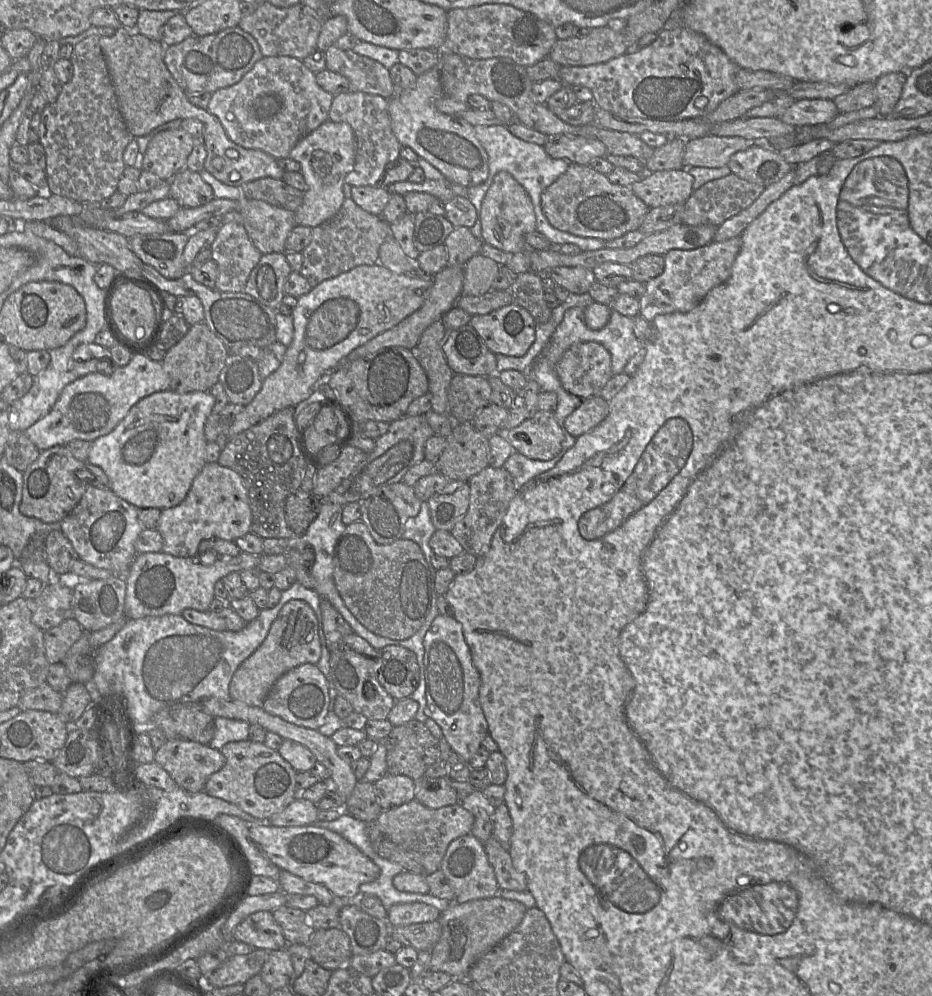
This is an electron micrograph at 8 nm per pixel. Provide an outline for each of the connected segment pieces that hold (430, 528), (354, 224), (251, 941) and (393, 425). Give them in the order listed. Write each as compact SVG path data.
M422 501L419 513L406 522L402 538L417 543L421 548L427 563L430 565L432 565L432 556L436 555L429 544L435 531L436 528L431 521L428 503L427 501Z
M346 198L339 211L324 223L312 228L310 244L302 251L303 262L300 274L304 276L311 287L324 280L334 278L360 265L374 265L379 262L379 250L390 234L390 224L381 216L371 214L360 208L351 198Z
M258 911L246 917L235 927L233 940L251 945L254 949L279 950L286 949L288 945L271 911Z
M424 415L405 416L390 423L387 433L375 440L375 448L360 463L349 477L333 490L323 502L345 506L352 502L362 502L381 488L401 482L407 471L425 459L425 443L435 435Z

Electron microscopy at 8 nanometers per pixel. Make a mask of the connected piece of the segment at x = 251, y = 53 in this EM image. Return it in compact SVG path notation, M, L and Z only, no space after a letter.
M236 26L206 36L193 35L178 44L168 46L164 62L185 93L213 93L239 82L263 57L253 36Z

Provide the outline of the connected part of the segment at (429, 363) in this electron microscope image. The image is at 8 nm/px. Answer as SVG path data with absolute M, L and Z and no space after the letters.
M438 320L424 330L414 349L428 377L431 410L438 414L449 414L448 389L454 375L442 350L446 335L443 321Z

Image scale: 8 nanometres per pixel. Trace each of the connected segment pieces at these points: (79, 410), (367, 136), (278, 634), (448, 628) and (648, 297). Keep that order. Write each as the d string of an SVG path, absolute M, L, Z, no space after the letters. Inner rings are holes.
M146 354L134 355L124 366L114 366L108 372L90 373L66 385L52 409L24 432L40 451L56 445L67 445L77 439L92 442L110 433L138 401L153 393L169 390L169 387L170 378L161 362L150 359Z
M346 92L335 95L329 110L329 121L346 122L354 132L356 139L356 155L355 164L351 172L345 177L345 183L350 186L378 186L382 180L382 176L386 166L400 157L402 145L391 128L391 119L388 111L388 99L379 96L367 94L364 92Z
M290 600L281 608L263 643L235 671L229 684L230 697L249 706L262 707L270 689L282 675L304 664L317 664L320 657L318 622L313 609L303 600Z
M438 614L425 634L423 644L427 701L424 713L440 726L451 749L468 763L488 735L488 723L479 701L480 674L473 664L462 625L454 617Z
M741 236L714 242L689 250L672 249L665 255L663 272L645 283L645 293L639 299L640 315L649 323L661 314L689 312L697 307L715 287L726 282L742 245Z

